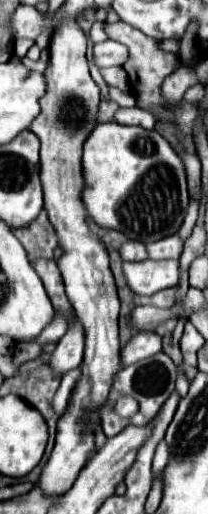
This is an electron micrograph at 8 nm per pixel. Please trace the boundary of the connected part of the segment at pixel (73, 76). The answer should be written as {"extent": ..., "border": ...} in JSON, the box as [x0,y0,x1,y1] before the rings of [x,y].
{"extent":[30,18,120,496],"border":[[[76,18],[60,20],[56,24],[56,32],[50,38],[50,62],[44,72],[46,78],[46,94],[40,100],[40,114],[32,120],[30,130],[40,138],[42,148],[40,148],[40,180],[44,188],[44,208],[50,216],[50,222],[58,234],[58,244],[64,250],[62,258],[58,260],[58,268],[64,278],[66,286],[66,296],[74,308],[74,316],[80,318],[86,330],[86,348],[84,348],[84,362],[82,362],[82,378],[78,380],[74,394],[70,398],[66,414],[58,420],[58,432],[56,432],[56,444],[54,450],[42,468],[38,488],[46,496],[62,496],[68,492],[78,478],[80,470],[84,468],[88,460],[88,452],[94,452],[94,424],[92,420],[98,418],[96,408],[106,400],[108,390],[112,386],[112,376],[120,370],[120,340],[118,340],[118,312],[120,312],[120,300],[116,292],[116,282],[110,270],[110,258],[106,252],[106,246],[102,240],[92,234],[88,222],[86,222],[86,208],[82,202],[82,190],[84,190],[84,172],[82,172],[82,146],[84,140],[92,134],[92,130],[98,124],[98,102],[100,102],[100,88],[92,80],[88,72],[88,62],[86,62],[86,44],[88,38],[84,30],[80,28]]]}

